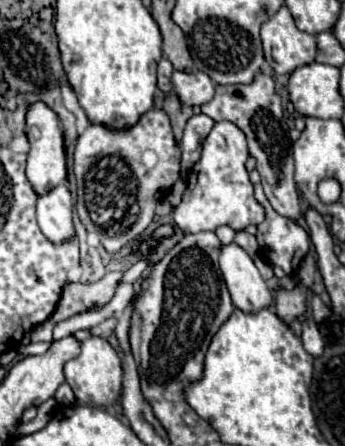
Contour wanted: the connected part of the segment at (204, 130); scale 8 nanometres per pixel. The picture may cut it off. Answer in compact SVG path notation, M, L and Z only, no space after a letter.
M196 114L188 120L186 128L184 128L184 138L180 144L182 150L182 172L188 172L192 168L192 160L190 160L190 152L198 150L204 142L204 138L210 134L214 126L214 120L206 114Z

